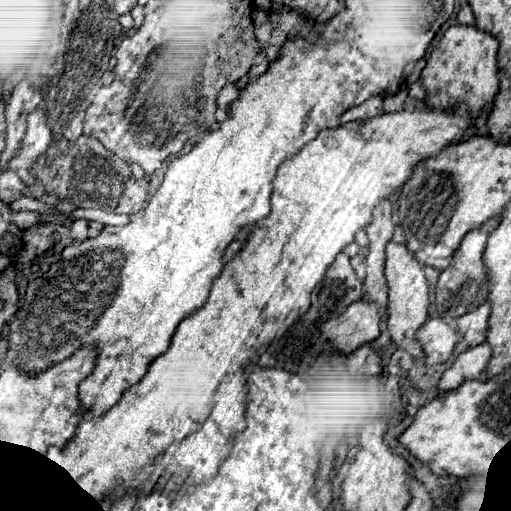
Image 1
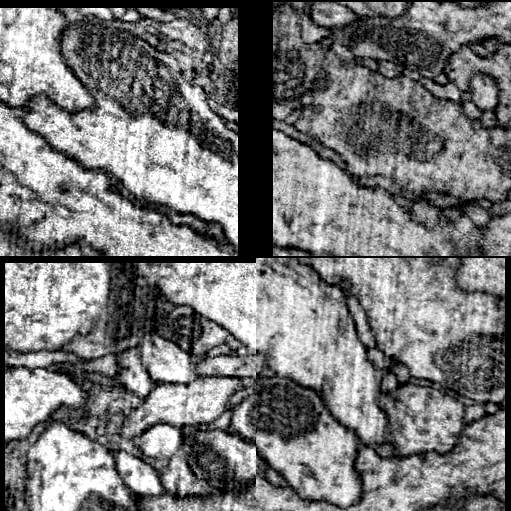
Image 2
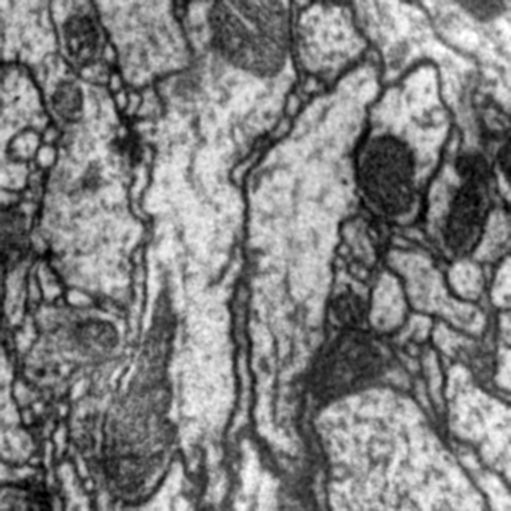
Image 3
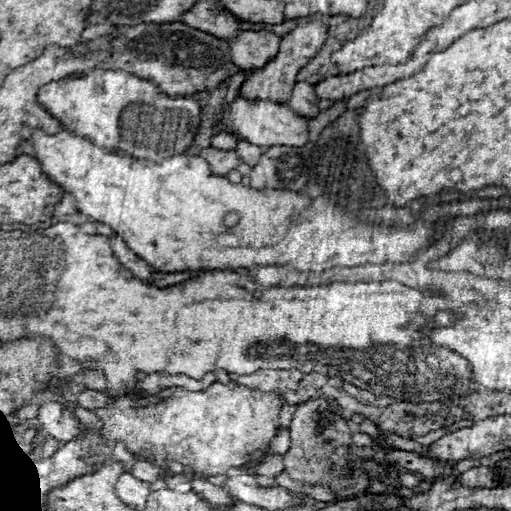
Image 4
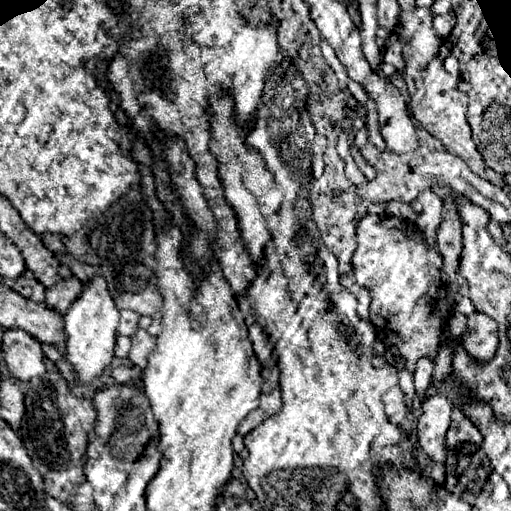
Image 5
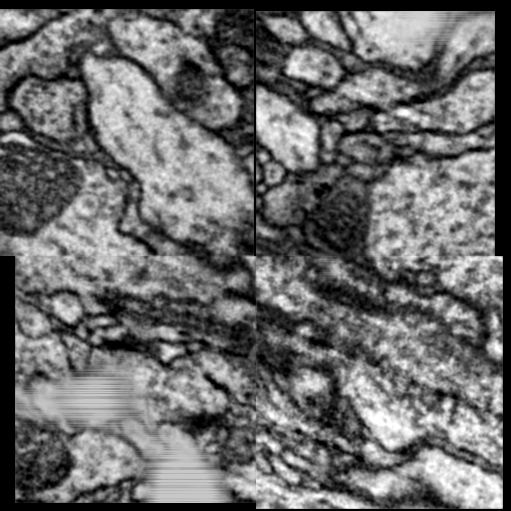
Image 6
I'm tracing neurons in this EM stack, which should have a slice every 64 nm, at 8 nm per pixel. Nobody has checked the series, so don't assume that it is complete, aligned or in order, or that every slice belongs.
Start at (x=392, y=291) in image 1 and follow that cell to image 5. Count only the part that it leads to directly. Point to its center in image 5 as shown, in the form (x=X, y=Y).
(x=2, y=304)

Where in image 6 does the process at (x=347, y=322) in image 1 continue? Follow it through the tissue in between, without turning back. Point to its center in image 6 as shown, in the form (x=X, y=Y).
(x=291, y=135)

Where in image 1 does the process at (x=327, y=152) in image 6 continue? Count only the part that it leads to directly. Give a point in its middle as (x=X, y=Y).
(x=364, y=362)

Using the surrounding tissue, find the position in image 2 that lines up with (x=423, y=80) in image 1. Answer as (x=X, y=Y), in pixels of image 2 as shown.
(x=399, y=382)

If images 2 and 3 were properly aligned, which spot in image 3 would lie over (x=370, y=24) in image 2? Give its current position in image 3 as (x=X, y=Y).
(x=8, y=283)

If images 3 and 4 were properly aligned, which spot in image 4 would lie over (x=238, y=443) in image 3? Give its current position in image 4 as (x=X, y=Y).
(x=429, y=274)

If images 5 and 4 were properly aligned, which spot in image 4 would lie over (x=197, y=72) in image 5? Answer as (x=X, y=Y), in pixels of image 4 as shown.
(x=468, y=296)

